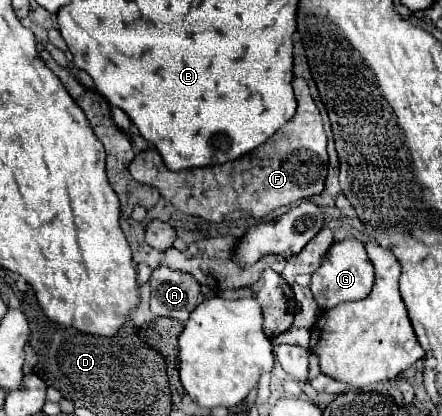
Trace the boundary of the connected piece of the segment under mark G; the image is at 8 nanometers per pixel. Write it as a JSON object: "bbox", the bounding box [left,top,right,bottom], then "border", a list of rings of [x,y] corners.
{"bbox":[311,237,375,309],"border":[[[351,237],[351,239],[343,239],[339,243],[333,243],[323,265],[313,273],[311,291],[313,291],[315,301],[323,309],[331,309],[343,301],[365,299],[373,289],[373,281],[375,281],[375,273],[373,273],[371,259],[367,257],[365,245],[359,239]]]}

